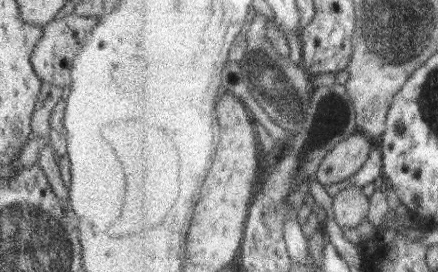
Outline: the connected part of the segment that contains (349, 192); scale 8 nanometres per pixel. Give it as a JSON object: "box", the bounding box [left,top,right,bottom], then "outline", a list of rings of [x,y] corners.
{"box":[334,185,371,228],"outline":[[[359,185],[347,186],[334,202],[335,218],[342,228],[357,228],[371,214],[371,196]]]}

